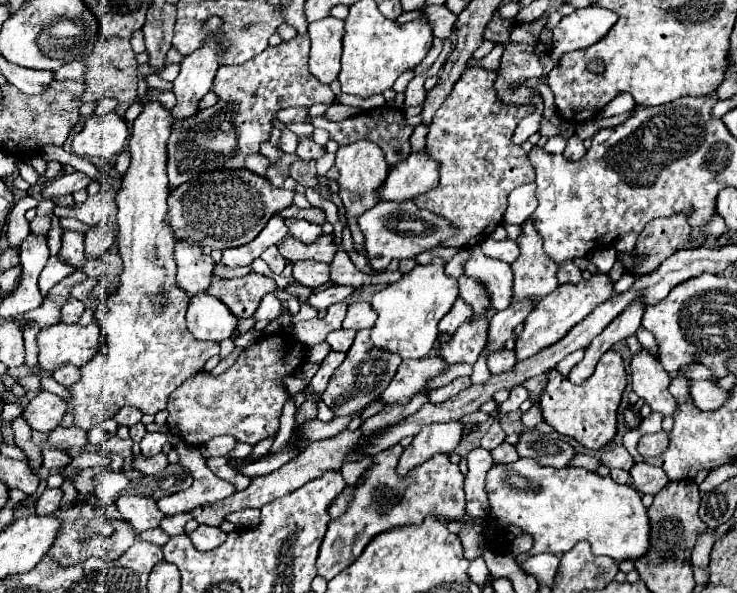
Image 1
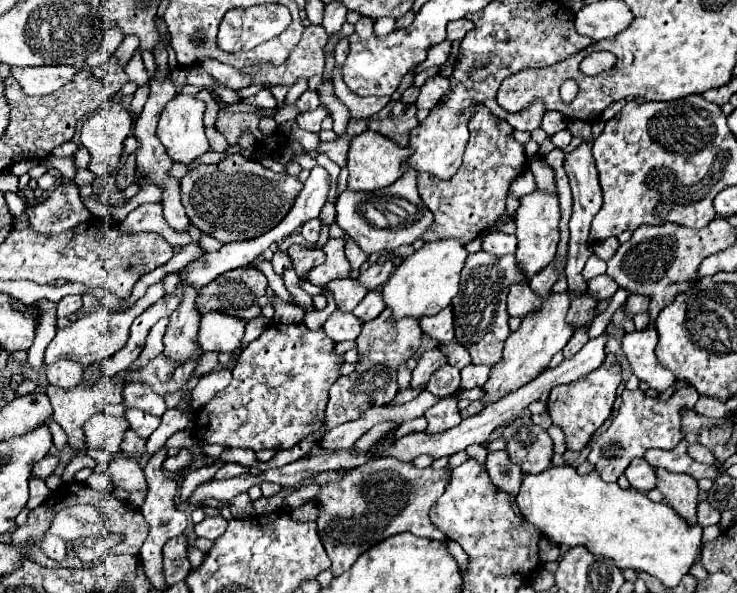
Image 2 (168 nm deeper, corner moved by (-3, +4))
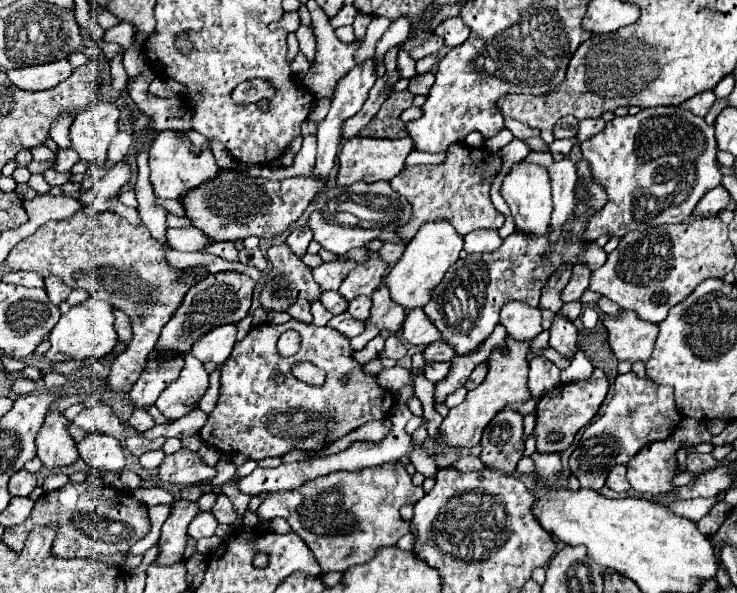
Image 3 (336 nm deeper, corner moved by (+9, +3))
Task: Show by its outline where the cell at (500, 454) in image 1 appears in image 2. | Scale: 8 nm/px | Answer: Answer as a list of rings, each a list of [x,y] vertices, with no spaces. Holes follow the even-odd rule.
[[[492,451],[488,453],[486,459],[486,469],[490,479],[494,479],[494,483],[505,492],[511,494],[510,501],[515,513],[520,514],[519,508],[515,503],[515,496],[518,494],[521,485],[522,471],[514,467],[514,463],[510,463],[508,453],[502,451]]]

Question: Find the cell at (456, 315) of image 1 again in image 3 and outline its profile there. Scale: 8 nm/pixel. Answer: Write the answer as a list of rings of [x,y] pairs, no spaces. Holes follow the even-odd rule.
[[[414,308],[414,310],[410,310],[410,314],[406,316],[406,320],[402,324],[402,336],[406,342],[410,342],[414,346],[428,346],[440,338],[440,332],[422,312],[422,308]]]

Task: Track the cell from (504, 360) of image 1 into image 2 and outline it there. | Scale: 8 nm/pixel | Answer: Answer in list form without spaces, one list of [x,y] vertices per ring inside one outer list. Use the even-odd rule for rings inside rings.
[[[478,251],[468,255],[462,281],[460,281],[460,295],[452,299],[454,307],[454,325],[456,325],[456,339],[468,347],[474,365],[490,365],[494,367],[502,359],[504,341],[510,335],[508,329],[508,311],[506,311],[506,295],[510,283],[524,281],[524,275],[516,267],[514,255],[496,257],[486,251]]]

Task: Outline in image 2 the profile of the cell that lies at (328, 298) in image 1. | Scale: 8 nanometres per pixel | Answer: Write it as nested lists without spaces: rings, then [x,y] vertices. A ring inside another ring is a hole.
[[[392,261],[374,263],[374,265],[370,265],[366,271],[362,271],[362,273],[358,275],[358,281],[360,281],[360,285],[368,287],[370,291],[372,291],[372,289],[378,289],[380,285],[384,285],[384,283],[388,281],[388,277],[392,275],[392,269],[394,269]]]

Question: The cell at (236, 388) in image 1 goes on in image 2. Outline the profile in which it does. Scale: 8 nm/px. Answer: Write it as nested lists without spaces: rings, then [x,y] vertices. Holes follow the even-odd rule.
[[[304,323],[270,325],[238,355],[232,383],[198,411],[194,425],[196,439],[260,451],[290,449],[308,433],[318,431],[324,421],[328,389],[338,379],[338,369],[344,363],[342,355],[332,353],[332,347],[334,341],[322,329],[310,331]]]

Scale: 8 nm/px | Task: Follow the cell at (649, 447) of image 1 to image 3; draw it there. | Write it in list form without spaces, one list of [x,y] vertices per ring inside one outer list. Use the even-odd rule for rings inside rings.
[[[634,372],[618,374],[614,382],[614,396],[608,402],[604,414],[588,424],[582,432],[578,446],[570,456],[570,470],[580,480],[580,486],[600,492],[606,482],[608,470],[620,462],[628,462],[646,444],[666,440],[678,426],[680,414],[674,408],[672,388],[654,386],[646,378],[638,378]]]

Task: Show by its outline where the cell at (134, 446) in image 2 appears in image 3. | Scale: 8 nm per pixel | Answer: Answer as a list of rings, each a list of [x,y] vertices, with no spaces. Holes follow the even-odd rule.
[[[164,436],[160,438],[154,438],[154,440],[146,440],[146,438],[127,438],[126,439],[126,448],[134,454],[136,457],[140,457],[142,452],[148,452],[151,450],[158,450],[162,448],[162,444],[166,442]]]

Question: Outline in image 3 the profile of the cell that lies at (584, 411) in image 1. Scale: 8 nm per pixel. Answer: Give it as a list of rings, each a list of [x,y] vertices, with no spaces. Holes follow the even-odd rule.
[[[596,368],[590,380],[562,384],[556,390],[552,390],[550,394],[544,394],[540,398],[540,402],[538,402],[538,408],[536,408],[536,428],[534,428],[534,434],[536,434],[536,452],[540,452],[540,454],[546,454],[546,452],[564,452],[572,444],[576,432],[580,428],[584,428],[596,416],[600,404],[606,398],[606,392],[608,392],[608,378],[606,378],[606,374],[602,370]],[[552,430],[562,432],[562,436],[564,436],[556,444],[552,444],[548,440],[548,434]]]

